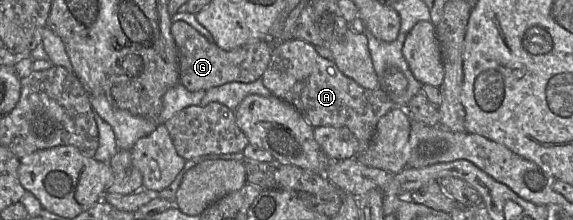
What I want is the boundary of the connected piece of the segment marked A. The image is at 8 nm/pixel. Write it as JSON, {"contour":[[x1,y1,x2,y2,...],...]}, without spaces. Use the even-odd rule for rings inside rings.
{"contour":[[295,38,273,46,261,80,271,95,291,104,312,127,348,128,359,142,359,154,368,148,379,119,396,107,380,88,368,90,359,86,342,74,333,61,321,57,315,46]]}

